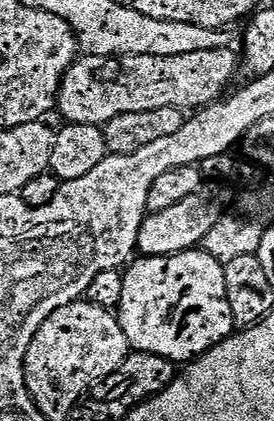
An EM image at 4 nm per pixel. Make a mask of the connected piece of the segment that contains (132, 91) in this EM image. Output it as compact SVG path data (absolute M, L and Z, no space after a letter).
M221 47L181 57L153 57L139 53L133 57L82 55L62 77L56 109L71 125L99 127L116 119L116 115L128 115L132 111L156 111L160 107L197 111L219 100L231 88L230 80L237 69L237 55Z

